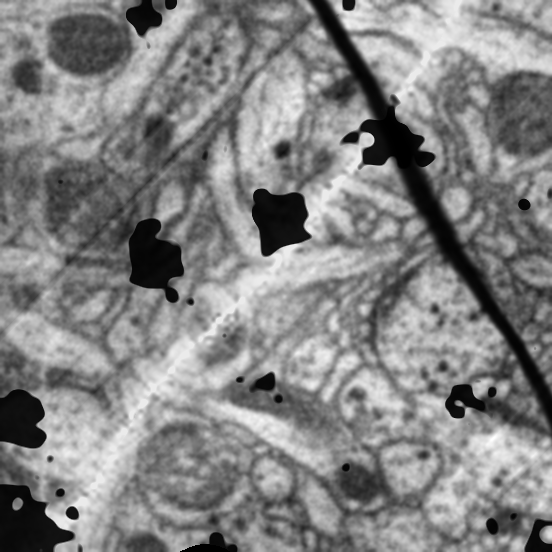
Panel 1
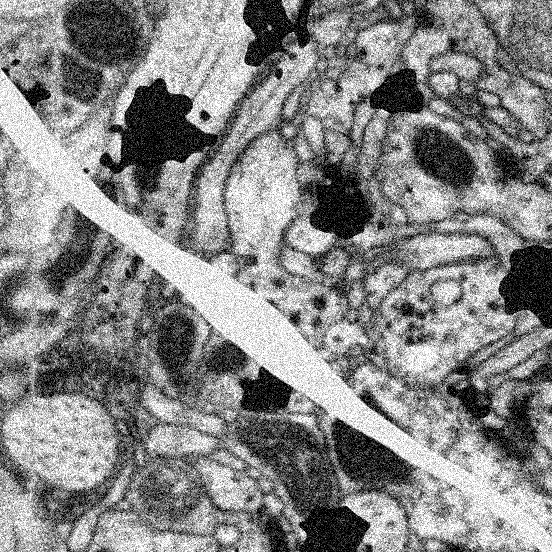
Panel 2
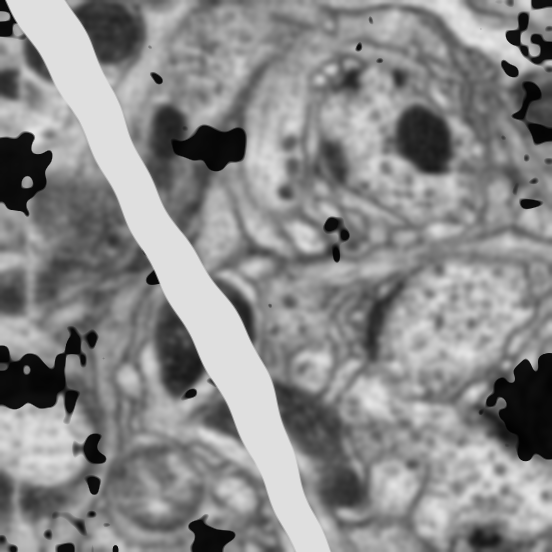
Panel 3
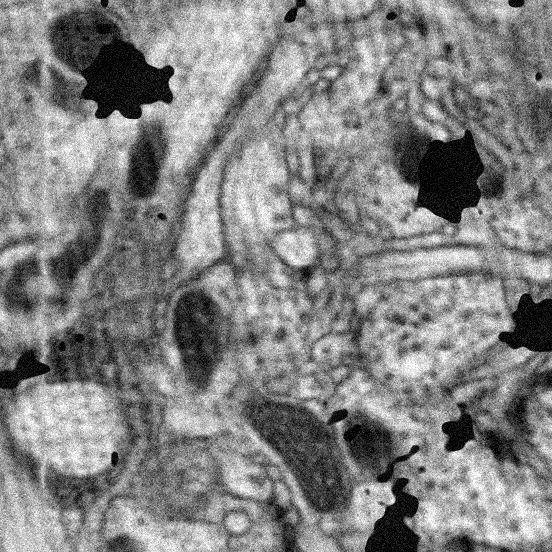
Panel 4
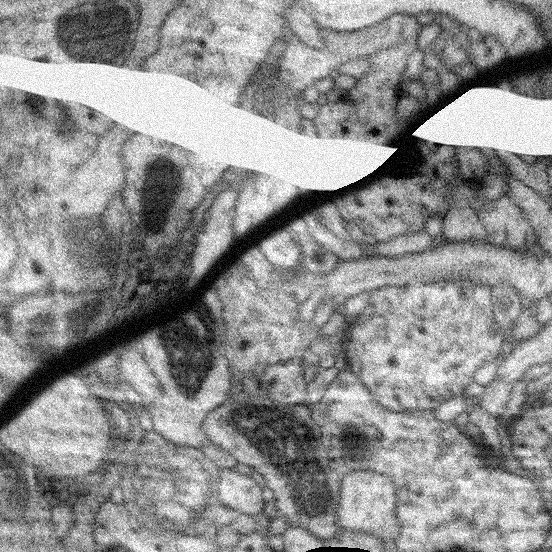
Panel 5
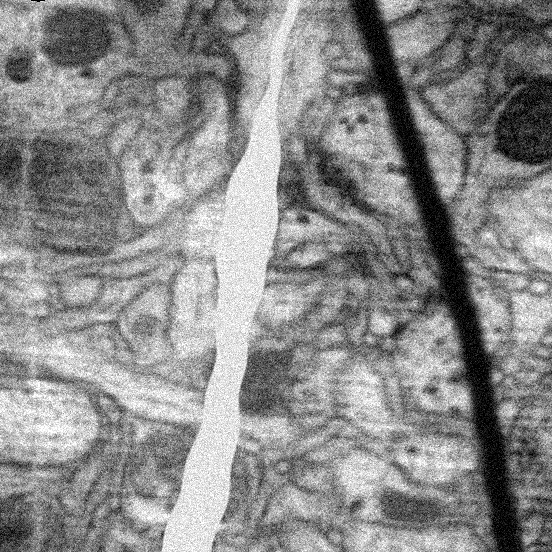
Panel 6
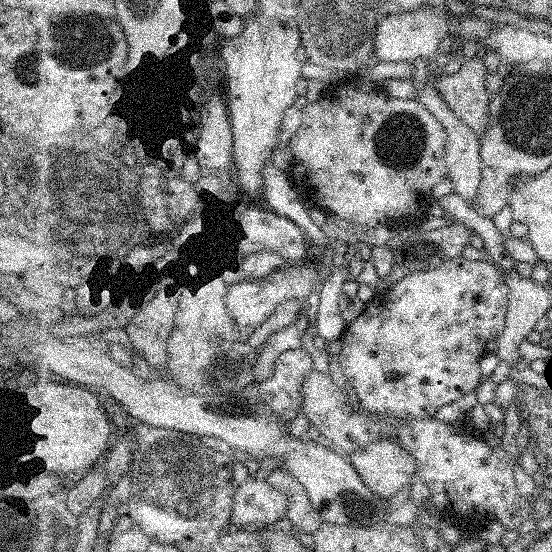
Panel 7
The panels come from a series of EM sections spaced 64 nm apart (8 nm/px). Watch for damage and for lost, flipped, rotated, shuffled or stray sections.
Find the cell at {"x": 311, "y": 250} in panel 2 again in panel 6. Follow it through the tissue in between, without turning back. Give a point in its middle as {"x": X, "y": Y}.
{"x": 299, "y": 225}

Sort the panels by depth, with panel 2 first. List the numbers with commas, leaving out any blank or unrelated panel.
2, 4, 5, 3, 1, 7, 6

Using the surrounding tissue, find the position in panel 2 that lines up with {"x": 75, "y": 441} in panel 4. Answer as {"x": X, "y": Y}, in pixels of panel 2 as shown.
{"x": 64, "y": 454}

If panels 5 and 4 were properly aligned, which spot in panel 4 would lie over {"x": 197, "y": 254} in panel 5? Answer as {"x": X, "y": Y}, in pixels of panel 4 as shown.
{"x": 185, "y": 217}

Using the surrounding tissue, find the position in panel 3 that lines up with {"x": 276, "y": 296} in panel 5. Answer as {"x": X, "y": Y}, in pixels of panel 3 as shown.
{"x": 308, "y": 284}

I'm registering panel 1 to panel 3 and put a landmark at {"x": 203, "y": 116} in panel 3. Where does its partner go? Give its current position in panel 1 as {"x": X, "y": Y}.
{"x": 194, "y": 124}

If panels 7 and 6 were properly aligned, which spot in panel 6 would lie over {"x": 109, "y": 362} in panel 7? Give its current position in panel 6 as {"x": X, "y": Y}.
{"x": 101, "y": 357}

